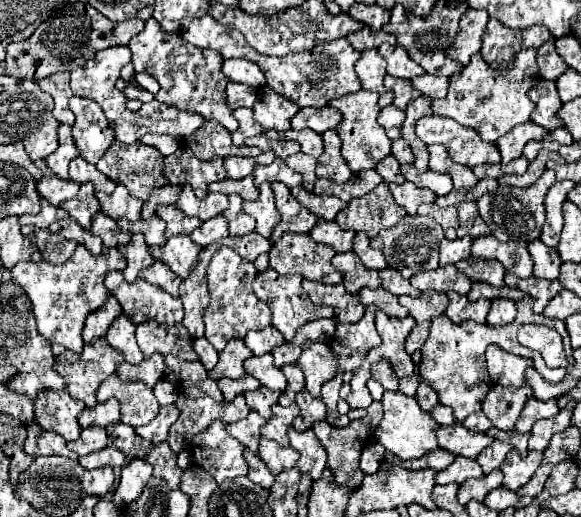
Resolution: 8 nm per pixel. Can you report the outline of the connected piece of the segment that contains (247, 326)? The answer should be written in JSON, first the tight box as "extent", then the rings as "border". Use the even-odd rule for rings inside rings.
{"extent":[205,259,271,351],"border":[[[235,259],[235,287],[231,285],[231,299],[213,299],[205,311],[205,337],[207,341],[221,351],[229,339],[243,339],[249,331],[261,331],[271,325],[271,311],[269,307],[253,293],[251,283],[257,275],[257,269],[251,261]]]}

